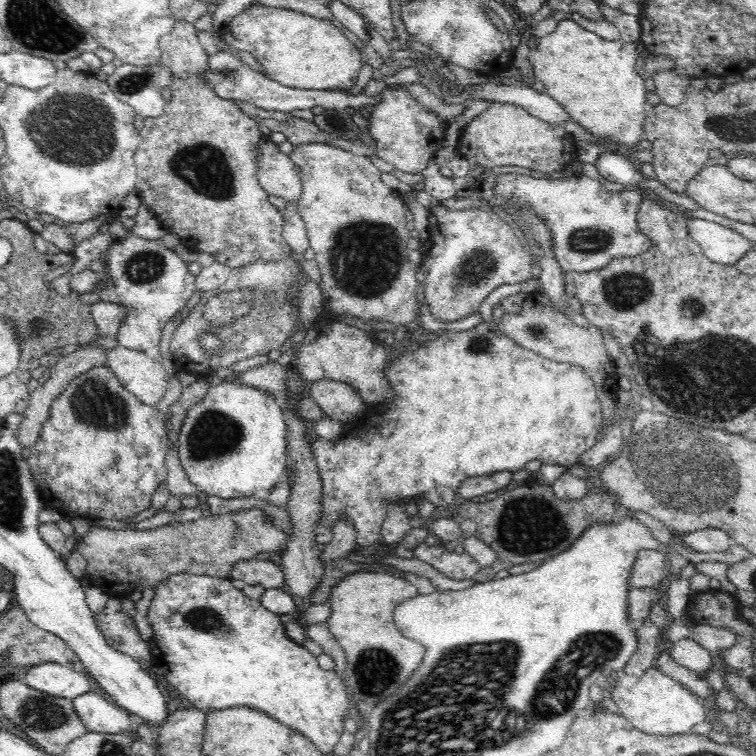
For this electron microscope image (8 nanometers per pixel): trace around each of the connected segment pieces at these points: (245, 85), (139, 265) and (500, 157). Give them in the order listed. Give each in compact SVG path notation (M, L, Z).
M218 51L208 57L208 68L204 70L204 82L207 82L214 93L223 100L234 102L246 102L264 110L292 112L292 110L304 110L312 107L324 107L325 109L344 111L346 108L360 110L364 107L375 107L380 104L380 96L370 97L359 94L354 96L347 92L334 90L301 89L284 86L278 81L272 80L260 72L254 71L245 64L232 51Z
M130 234L123 240L114 241L105 255L112 282L108 287L102 286L103 289L92 292L101 294L100 302L120 304L129 310L117 333L119 345L140 352L159 346L165 324L185 307L196 292L197 276L192 275L188 263L160 239L146 240Z
M496 102L467 124L455 148L458 155L468 159L470 164L478 164L485 169L522 166L544 172L550 179L558 179L563 178L560 171L577 159L575 142L564 127L544 122L525 108Z

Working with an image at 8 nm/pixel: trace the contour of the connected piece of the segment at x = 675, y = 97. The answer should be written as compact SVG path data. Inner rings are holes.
M671 69L660 70L660 72L656 72L651 78L662 103L676 108L686 101L686 90L690 87L690 76L676 74Z

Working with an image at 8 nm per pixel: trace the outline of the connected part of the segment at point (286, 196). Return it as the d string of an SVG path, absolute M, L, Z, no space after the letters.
M264 136L258 145L257 175L263 189L283 198L286 203L299 202L303 192L302 181L289 155L282 153L269 136Z

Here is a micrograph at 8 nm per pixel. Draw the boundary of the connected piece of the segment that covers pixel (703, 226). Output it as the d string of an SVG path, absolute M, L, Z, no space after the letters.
M688 217L687 227L703 253L720 265L735 265L752 248L752 241L713 221Z

